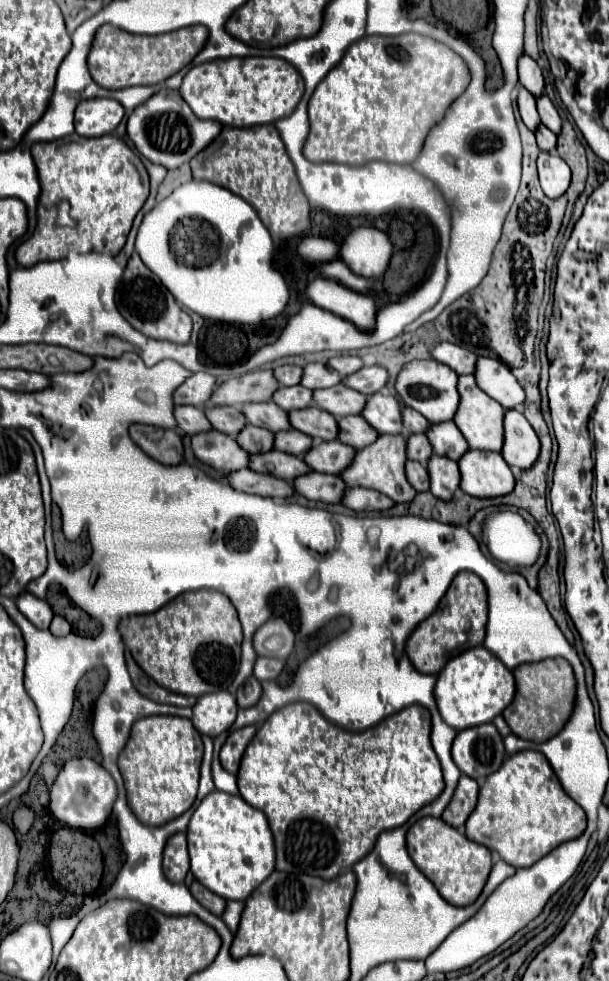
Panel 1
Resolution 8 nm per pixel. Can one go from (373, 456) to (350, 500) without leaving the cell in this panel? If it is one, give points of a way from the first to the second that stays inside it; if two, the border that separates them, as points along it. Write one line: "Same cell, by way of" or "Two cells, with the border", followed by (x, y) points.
Two cells, with the border (349, 488), (375, 489), (390, 497), (397, 504)

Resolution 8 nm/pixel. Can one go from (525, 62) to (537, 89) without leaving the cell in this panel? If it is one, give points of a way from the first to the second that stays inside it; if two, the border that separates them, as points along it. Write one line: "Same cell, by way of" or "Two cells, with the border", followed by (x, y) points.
Same cell, by way of (528, 76)

